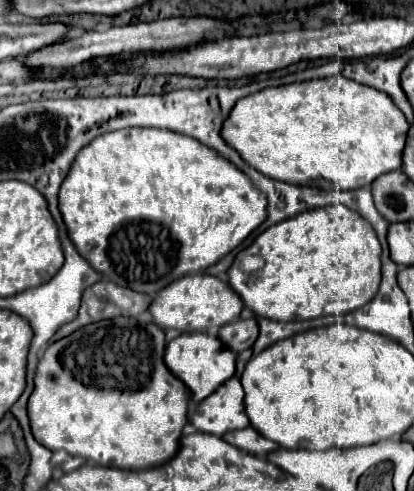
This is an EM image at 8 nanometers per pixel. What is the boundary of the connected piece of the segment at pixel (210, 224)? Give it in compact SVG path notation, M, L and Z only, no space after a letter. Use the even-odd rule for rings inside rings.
M132 127L132 129L120 129L114 133L106 133L98 139L94 139L94 143L86 145L76 155L76 159L70 167L70 175L66 175L66 179L62 183L62 191L58 193L58 209L66 223L70 241L74 243L78 253L90 263L92 269L96 269L98 273L102 273L104 277L108 277L110 281L114 281L122 287L130 287L134 291L154 297L158 289L170 285L172 281L184 277L184 275L204 271L206 267L218 263L234 247L238 247L266 219L266 197L258 189L252 187L250 179L240 169L236 169L230 161L224 161L216 151L210 151L206 145L198 143L196 139L190 139L186 135L178 135L172 131L162 131L162 129Z

